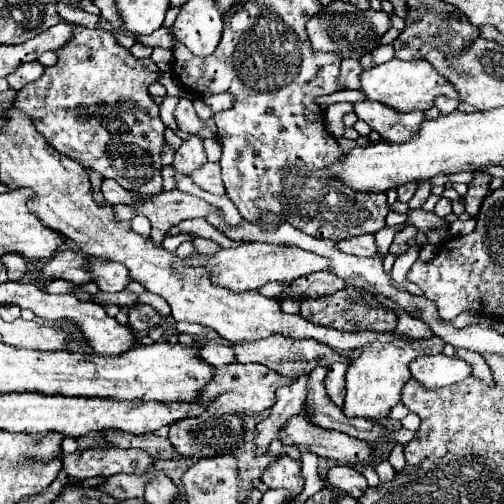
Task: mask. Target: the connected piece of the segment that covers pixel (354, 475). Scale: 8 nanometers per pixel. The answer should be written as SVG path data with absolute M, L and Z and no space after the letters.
M336 465L328 471L328 483L340 491L344 491L346 495L360 499L364 495L364 491L368 489L368 483L364 479L364 475L360 475L356 469L348 467L348 465Z

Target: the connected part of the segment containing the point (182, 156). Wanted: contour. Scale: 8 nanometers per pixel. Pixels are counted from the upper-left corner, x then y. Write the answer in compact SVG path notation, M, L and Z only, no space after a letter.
M192 137L192 139L184 141L184 145L176 151L172 167L180 175L188 177L196 169L200 169L204 163L206 163L206 153L204 153L204 147L202 147L202 139L200 137Z

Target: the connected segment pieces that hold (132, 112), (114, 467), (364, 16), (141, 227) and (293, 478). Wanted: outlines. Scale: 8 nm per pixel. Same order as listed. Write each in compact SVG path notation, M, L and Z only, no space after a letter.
M76 27L68 43L72 45L56 49L58 63L46 67L40 79L26 85L16 95L14 107L30 115L36 129L56 151L76 159L82 167L94 169L130 191L144 195L162 193L162 153L166 143L166 127L160 119L160 107L148 93L148 87L158 81L160 69L152 59L136 59L128 49L118 45L114 33L110 31Z
M94 447L76 453L62 453L62 471L78 481L86 477L110 477L116 473L144 473L152 467L154 459L136 449Z
M330 3L330 7L324 7L322 17L312 17L308 21L308 37L314 49L338 53L342 59L346 57L360 59L364 53L372 53L372 49L380 45L380 39L388 29L390 29L390 17L386 13L374 9L362 13L356 5L350 3Z
M136 215L130 223L132 223L132 227L134 227L134 231L136 231L138 235L142 235L142 237L150 237L150 225L148 225L146 217Z
M288 455L274 459L262 473L262 481L270 489L286 489L290 497L296 497L304 489L304 479L300 473L300 463Z

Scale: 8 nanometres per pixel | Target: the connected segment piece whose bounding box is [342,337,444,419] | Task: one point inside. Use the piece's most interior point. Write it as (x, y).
(374, 381)

